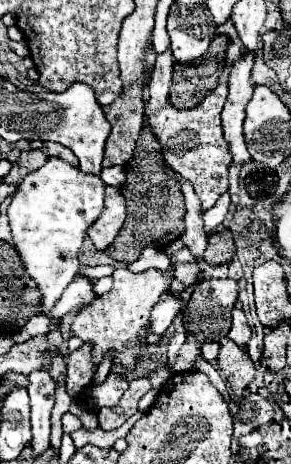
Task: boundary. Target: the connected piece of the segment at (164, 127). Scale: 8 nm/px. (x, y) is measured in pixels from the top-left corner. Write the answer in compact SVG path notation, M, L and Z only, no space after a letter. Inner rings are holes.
M232 38L232 44L226 50L226 66L222 76L218 78L216 90L208 94L200 106L190 108L190 110L178 110L170 104L168 94L170 94L170 84L172 84L172 70L174 70L174 60L170 48L162 54L158 54L156 64L150 72L150 82L148 82L148 104L146 104L146 118L150 128L154 130L154 136L158 138L162 146L164 160L170 168L180 172L184 178L188 178L194 184L194 192L198 194L202 208L208 210L214 206L218 196L228 190L228 166L232 162L228 150L226 150L226 140L222 136L222 124L220 124L220 112L224 106L224 100L228 96L228 74L232 70L232 64L240 60L246 54L244 44L240 38Z

